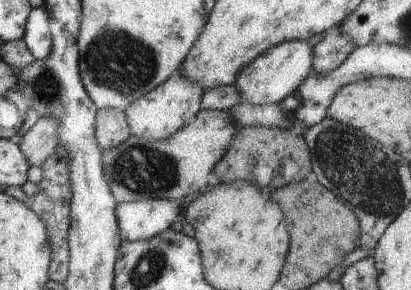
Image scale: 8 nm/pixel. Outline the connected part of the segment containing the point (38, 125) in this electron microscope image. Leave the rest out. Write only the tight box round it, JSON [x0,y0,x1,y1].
[18,117,59,166]

